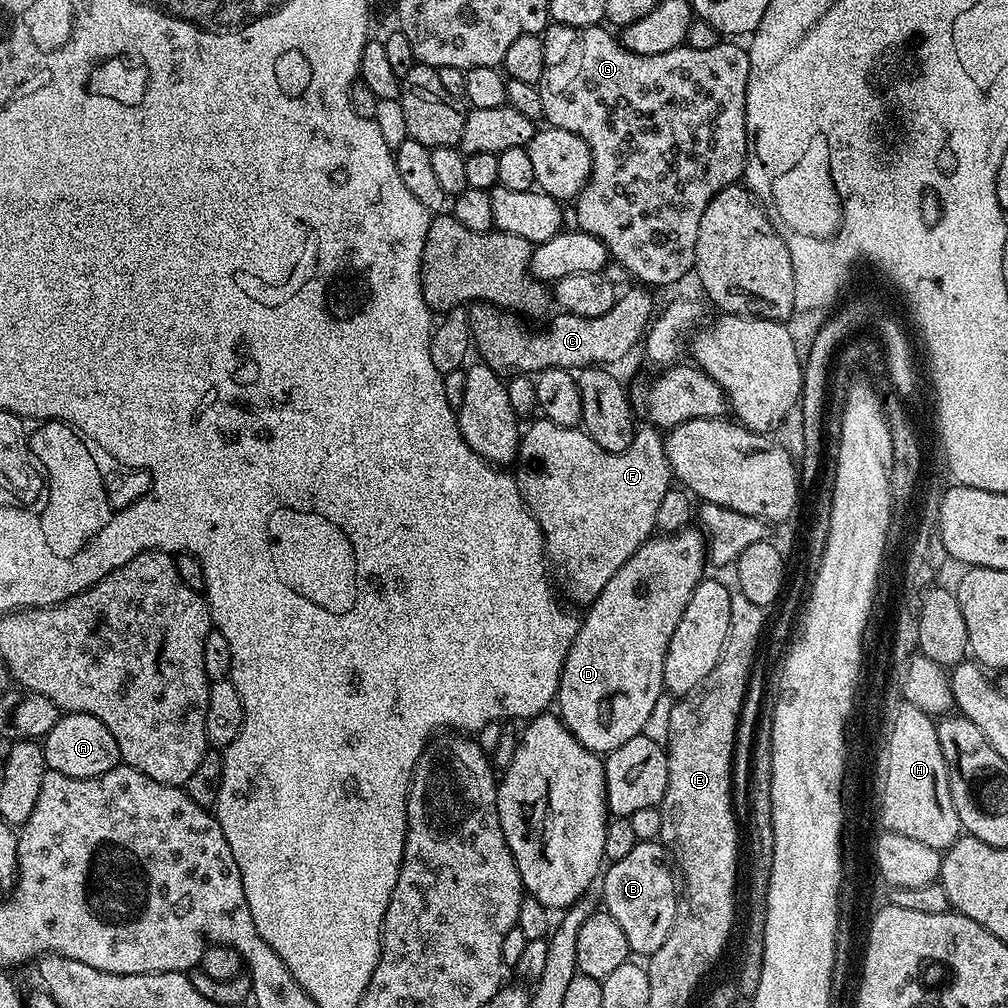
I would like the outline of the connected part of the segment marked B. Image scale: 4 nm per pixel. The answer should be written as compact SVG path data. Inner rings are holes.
M656 840L639 841L634 846L634 850L630 850L630 854L626 854L626 858L611 861L603 869L602 884L603 880L603 911L608 912L610 918L614 918L614 922L618 922L618 926L622 926L622 934L626 934L629 953L636 955L637 952L638 955L644 956L640 958L651 958L658 950L658 946L662 946L666 942L666 938L674 926L678 903L678 880L670 867L670 857L664 845Z

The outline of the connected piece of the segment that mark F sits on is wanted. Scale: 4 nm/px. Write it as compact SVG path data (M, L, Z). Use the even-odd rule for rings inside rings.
M543 418L532 422L529 428L527 425L523 429L520 451L516 453L516 483L542 530L544 550L554 569L555 579L564 583L563 595L568 595L573 605L587 606L595 602L606 582L610 582L610 578L614 578L614 574L622 570L625 562L657 531L658 506L674 484L672 467L664 449L664 436L655 427L644 426L637 431L626 450L607 452L588 436L583 427L558 426Z

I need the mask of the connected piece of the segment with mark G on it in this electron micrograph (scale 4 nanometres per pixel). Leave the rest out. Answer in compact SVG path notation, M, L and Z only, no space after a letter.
M549 23L543 33L546 50L546 66L542 70L542 78L538 85L542 94L543 119L553 128L570 130L570 134L578 134L586 146L590 146L592 155L592 173L584 189L574 201L576 220L579 231L596 236L607 246L613 261L616 260L632 276L637 276L639 283L653 289L664 288L667 284L676 284L684 275L691 273L696 267L696 243L698 242L698 226L702 222L702 213L710 206L710 198L718 194L726 186L737 183L743 177L744 166L748 163L748 127L746 126L746 86L750 78L750 62L747 51L739 48L736 42L721 42L710 50L694 50L681 46L674 50L666 50L666 54L634 54L624 49L615 35L607 32L604 26L591 28L571 28L565 24Z

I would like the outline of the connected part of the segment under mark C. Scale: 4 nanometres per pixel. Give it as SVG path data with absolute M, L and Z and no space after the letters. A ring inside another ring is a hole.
M635 287L629 292L621 291L614 306L606 310L606 314L598 314L598 318L561 311L560 316L551 317L549 328L527 328L515 311L498 308L495 304L473 303L468 308L468 317L475 355L480 355L477 357L482 363L501 378L539 374L548 368L579 370L612 366L615 360L630 355L632 347L643 341L654 316L653 293L647 287Z

